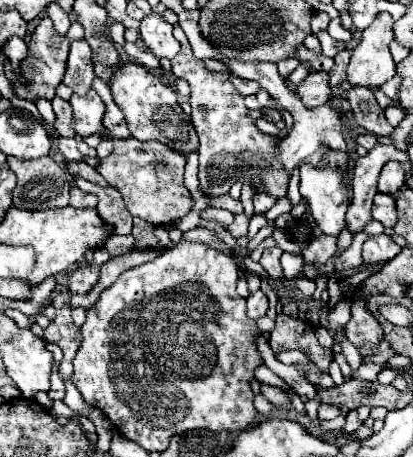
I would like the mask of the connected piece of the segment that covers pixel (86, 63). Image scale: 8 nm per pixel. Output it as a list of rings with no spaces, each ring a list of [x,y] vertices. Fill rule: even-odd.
[[[72,41],[70,55],[68,55],[68,67],[64,75],[64,85],[72,87],[72,91],[80,97],[84,97],[92,89],[92,81],[96,79],[94,65],[92,65],[92,53],[90,45],[86,41]]]

